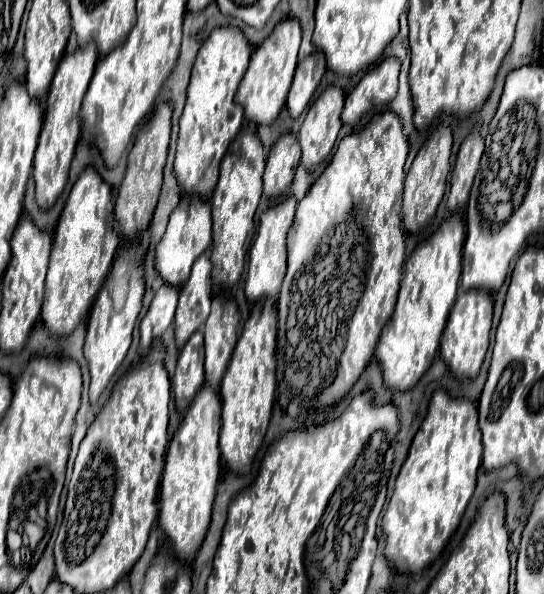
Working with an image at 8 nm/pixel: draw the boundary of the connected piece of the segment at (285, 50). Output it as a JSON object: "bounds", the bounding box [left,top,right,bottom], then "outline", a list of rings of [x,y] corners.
{"bounds":[235,18,301,126],"outline":[[[289,18],[289,20],[279,22],[275,26],[275,30],[271,32],[271,36],[259,48],[255,48],[255,52],[251,56],[251,64],[235,94],[235,100],[243,106],[245,118],[251,124],[255,124],[255,126],[273,124],[275,118],[279,116],[281,108],[285,106],[287,94],[289,94],[289,88],[293,82],[293,74],[297,68],[299,44],[301,44],[301,26],[297,20]]]}

